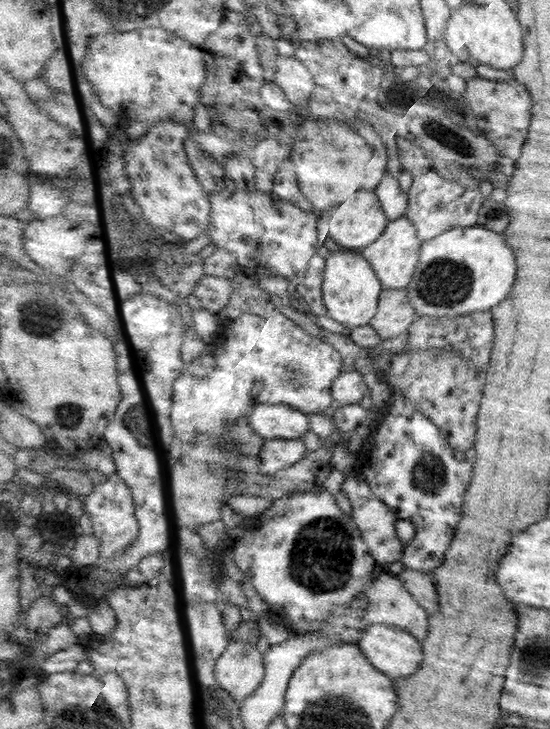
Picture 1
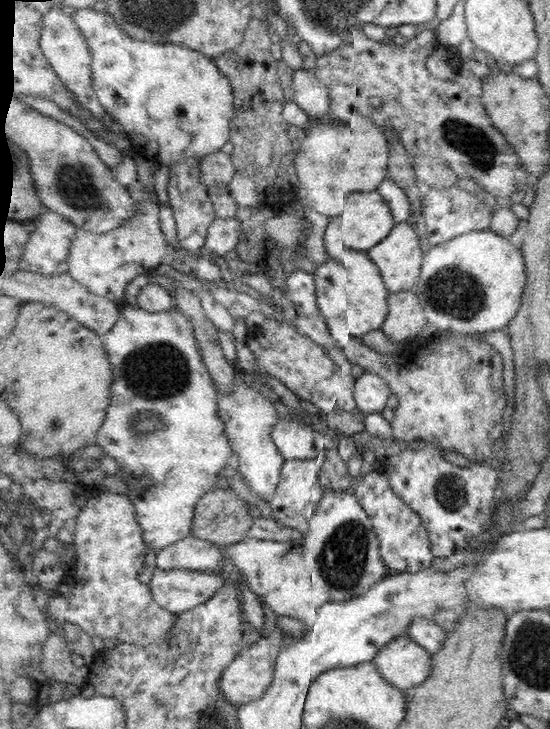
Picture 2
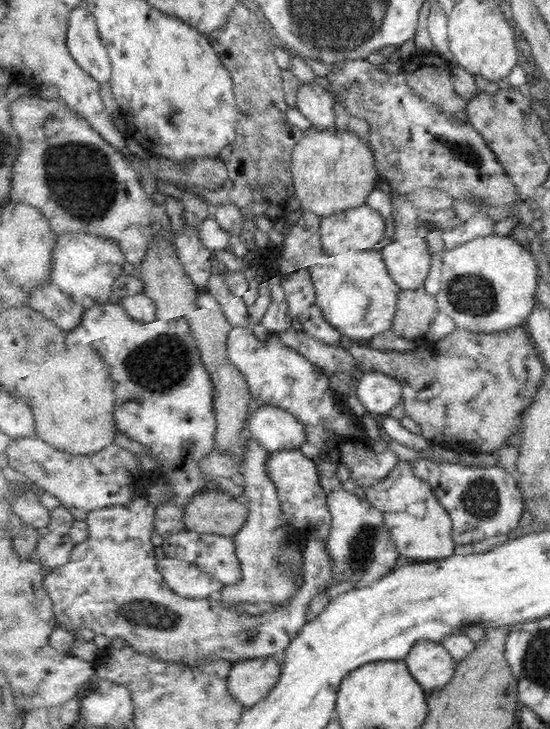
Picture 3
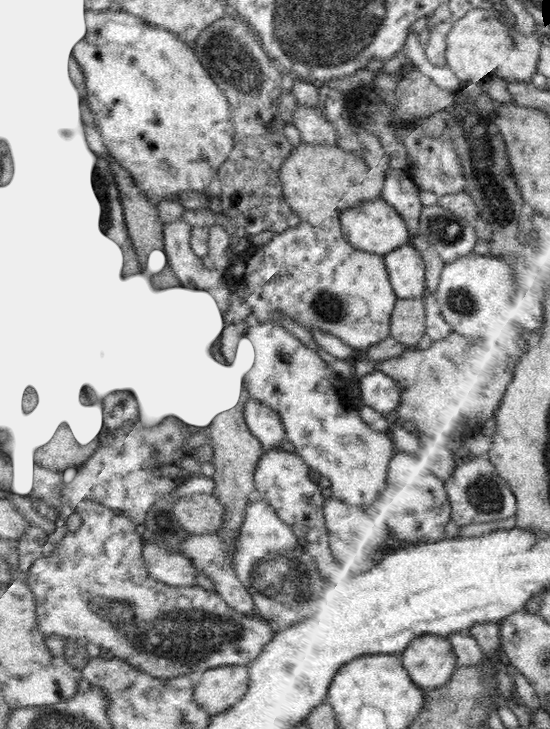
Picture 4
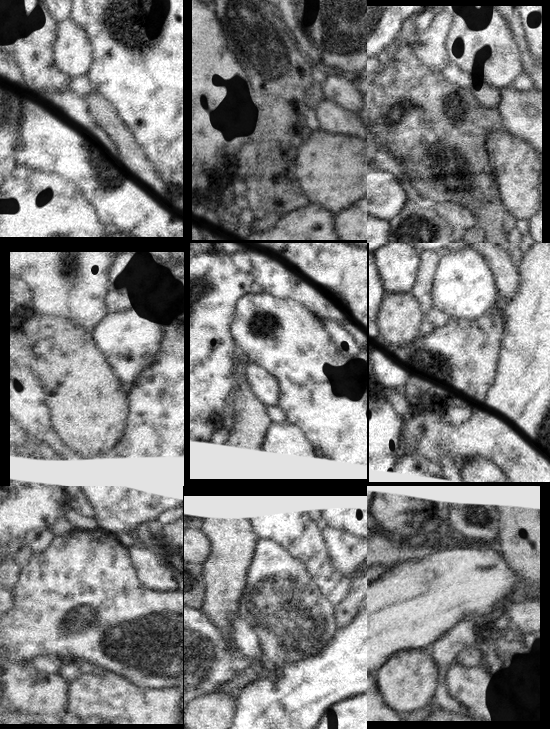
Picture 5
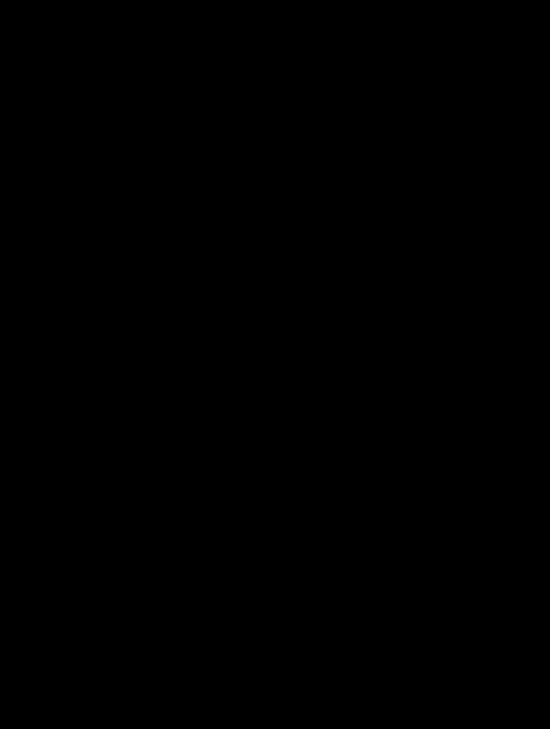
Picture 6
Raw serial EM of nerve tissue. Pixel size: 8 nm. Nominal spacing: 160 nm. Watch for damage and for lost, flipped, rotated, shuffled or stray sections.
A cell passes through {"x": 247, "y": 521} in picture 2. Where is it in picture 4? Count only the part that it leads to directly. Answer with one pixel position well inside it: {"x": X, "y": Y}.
{"x": 202, "y": 514}

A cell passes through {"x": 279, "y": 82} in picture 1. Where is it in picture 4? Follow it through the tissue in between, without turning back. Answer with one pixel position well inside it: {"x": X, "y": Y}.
{"x": 316, "y": 129}

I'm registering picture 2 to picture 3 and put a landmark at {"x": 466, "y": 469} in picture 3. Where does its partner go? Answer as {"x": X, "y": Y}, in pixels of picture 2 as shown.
{"x": 447, "y": 470}

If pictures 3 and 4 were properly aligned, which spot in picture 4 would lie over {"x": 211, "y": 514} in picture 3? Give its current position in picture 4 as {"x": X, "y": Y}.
{"x": 207, "y": 509}

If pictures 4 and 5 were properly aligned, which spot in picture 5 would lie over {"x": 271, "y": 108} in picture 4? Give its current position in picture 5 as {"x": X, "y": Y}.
{"x": 289, "y": 85}

